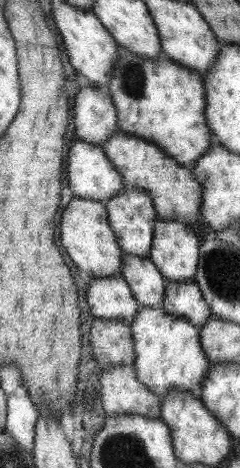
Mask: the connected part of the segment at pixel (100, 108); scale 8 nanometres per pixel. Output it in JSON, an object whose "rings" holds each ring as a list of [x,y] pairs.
{"rings":[[[80,81],[79,86],[72,105],[75,136],[86,143],[102,146],[108,136],[119,129],[115,104],[105,88],[94,87],[86,81]]]}

